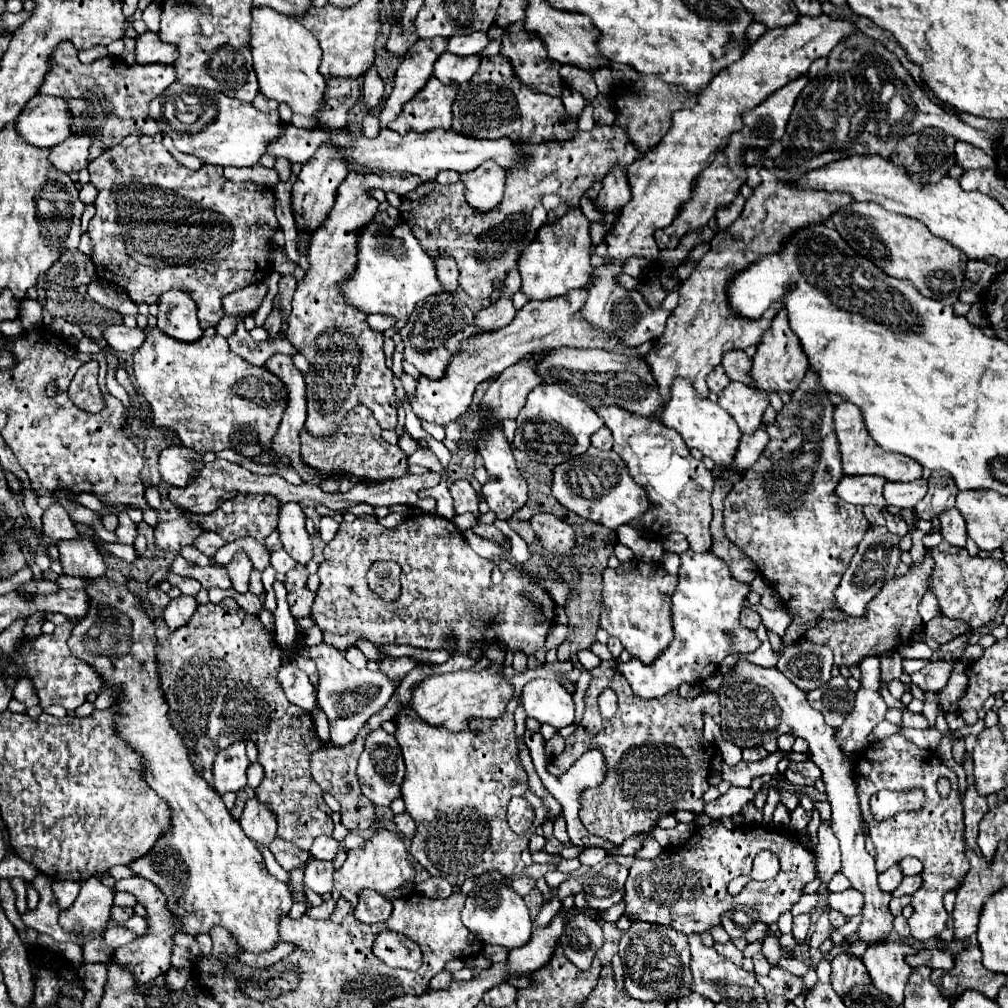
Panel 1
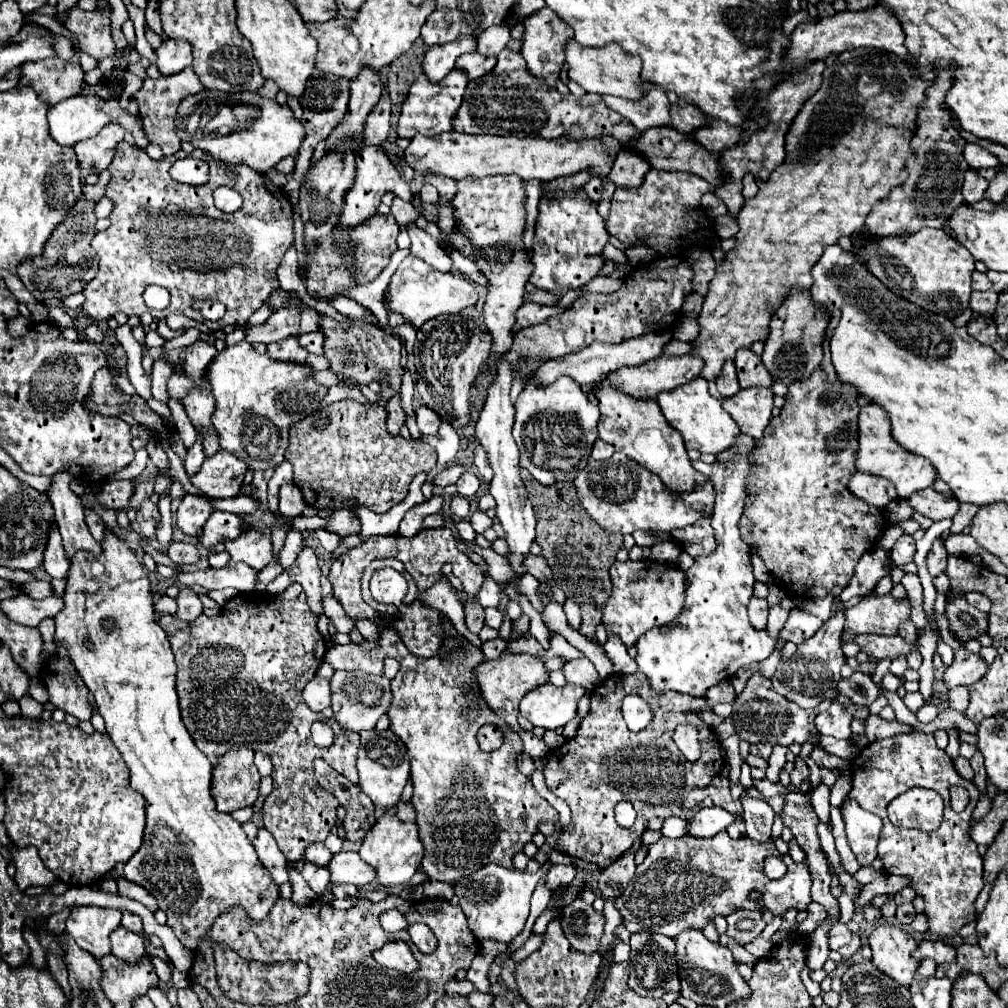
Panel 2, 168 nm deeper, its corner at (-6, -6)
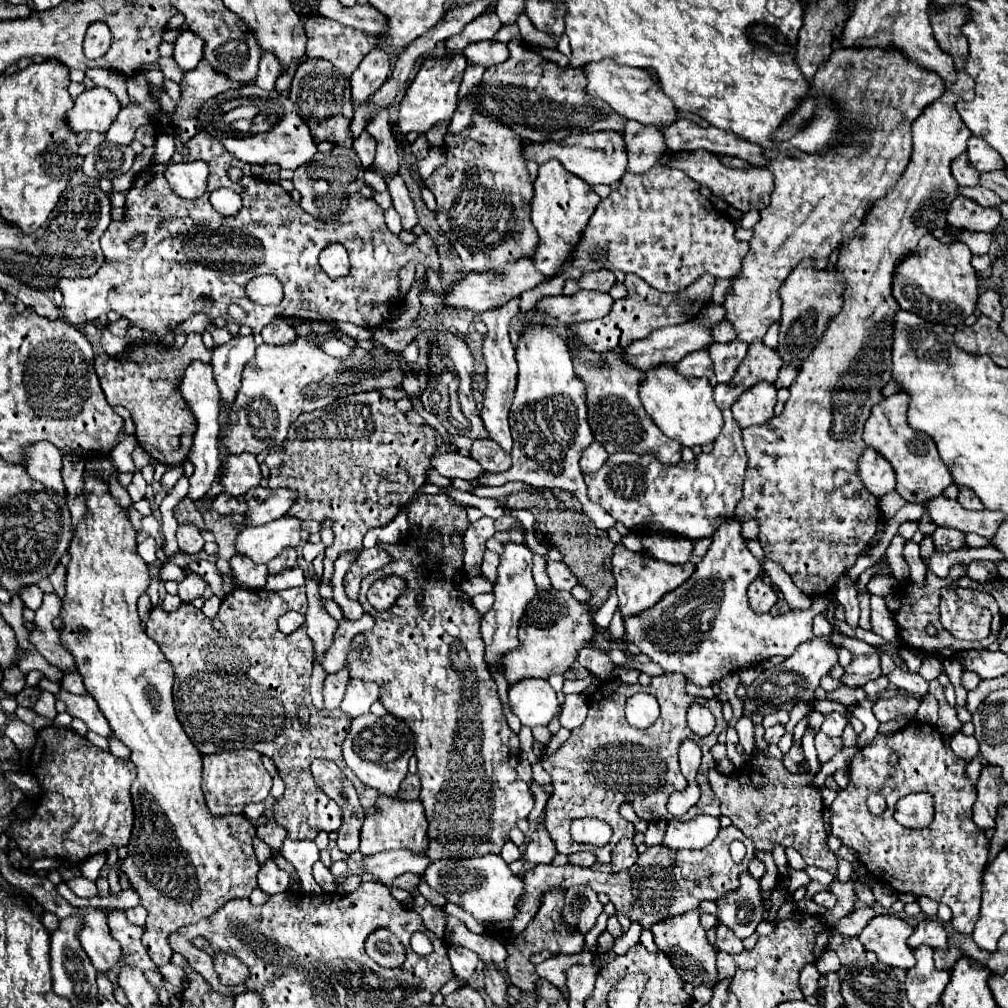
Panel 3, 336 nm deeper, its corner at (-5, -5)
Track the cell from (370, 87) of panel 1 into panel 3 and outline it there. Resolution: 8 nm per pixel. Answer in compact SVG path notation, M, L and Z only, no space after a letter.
M363 131L355 141L353 141L353 147L363 163L365 169L371 167L373 159L375 159L375 139L371 139L371 135L367 135L367 131Z

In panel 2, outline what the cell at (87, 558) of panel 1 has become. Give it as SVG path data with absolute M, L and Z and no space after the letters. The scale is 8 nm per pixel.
M56 472L46 490L56 510L56 524L64 540L66 556L74 556L78 550L100 554L100 544L92 540L92 534L84 524L84 510L80 508L82 500L70 490L70 482L72 476L68 472Z

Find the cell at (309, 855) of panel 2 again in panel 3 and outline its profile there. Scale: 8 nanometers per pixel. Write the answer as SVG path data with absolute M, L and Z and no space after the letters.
M285 839L283 847L281 847L281 853L289 863L295 865L297 875L303 883L303 891L307 891L307 893L321 893L323 891L311 875L315 861L319 861L319 849L317 849L315 841Z

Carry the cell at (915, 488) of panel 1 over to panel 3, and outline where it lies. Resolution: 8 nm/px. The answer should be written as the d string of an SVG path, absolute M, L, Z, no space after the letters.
M937 495L935 499L927 501L927 513L935 525L955 527L959 531L971 531L981 537L991 539L997 527L1007 519L999 511L967 511L957 501L947 499L945 495Z

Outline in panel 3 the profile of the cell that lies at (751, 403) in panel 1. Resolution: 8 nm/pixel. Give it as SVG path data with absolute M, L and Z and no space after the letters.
M759 381L755 387L743 391L743 395L733 403L731 411L741 429L751 425L763 425L773 417L773 407L777 403L775 385L769 381Z

